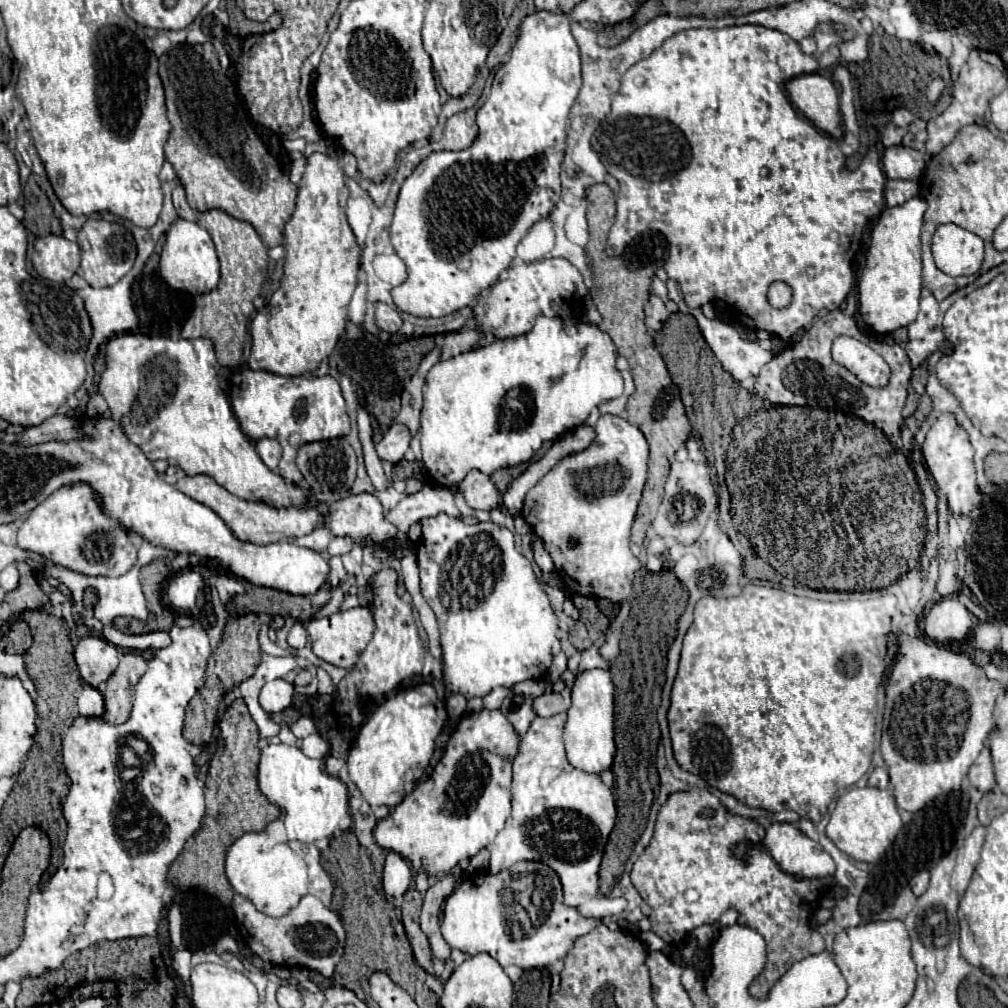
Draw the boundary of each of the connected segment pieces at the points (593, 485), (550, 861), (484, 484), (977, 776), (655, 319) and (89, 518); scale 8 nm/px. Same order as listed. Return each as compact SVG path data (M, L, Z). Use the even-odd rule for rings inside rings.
M602 414L594 430L596 438L586 450L562 458L546 476L540 478L532 490L528 490L522 516L532 526L534 534L542 538L558 574L572 592L592 598L608 598L612 602L624 602L632 594L632 582L640 570L640 562L630 552L630 528L646 482L648 442L640 428L612 414ZM612 420L622 420L622 426L612 424Z
M566 712L550 716L550 718L534 718L530 730L522 736L520 750L514 758L514 776L512 776L512 816L506 820L502 832L496 834L496 840L490 848L490 872L498 874L522 860L536 860L550 866L564 888L564 902L566 906L574 906L582 916L592 918L608 918L614 914L624 912L626 898L608 898L598 890L598 868L604 854L604 846L608 834L616 822L616 804L612 790L600 780L596 774L588 774L576 770L564 752L562 728L566 724Z
M480 470L468 472L468 476L458 484L458 490L462 490L468 506L474 510L494 510L498 506L498 490L490 476Z
M988 746L980 752L976 762L972 764L972 768L968 772L968 778L970 778L970 784L974 788L978 788L980 792L990 792L996 786L994 770L992 770L992 758L990 758L990 748Z
M650 296L646 304L646 326L650 330L660 330L666 320L668 320L668 310L664 302L658 296Z
M88 484L64 486L56 490L52 496L48 496L42 504L38 504L18 530L18 548L36 552L42 558L54 562L56 566L64 566L68 570L88 576L118 576L118 574L126 574L126 570L130 570L136 564L136 548L130 536L126 534L126 530L118 526L116 520L108 518L100 510L100 502Z

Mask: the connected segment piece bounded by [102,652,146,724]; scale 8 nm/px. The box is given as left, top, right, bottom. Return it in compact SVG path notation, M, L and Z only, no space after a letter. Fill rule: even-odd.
M124 654L118 670L108 678L104 688L104 720L110 724L122 724L130 718L134 702L134 686L146 672L146 660L140 654Z

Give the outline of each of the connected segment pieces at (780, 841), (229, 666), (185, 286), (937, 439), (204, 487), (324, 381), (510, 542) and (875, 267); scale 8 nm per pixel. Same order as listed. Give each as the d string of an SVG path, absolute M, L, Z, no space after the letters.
M776 822L766 830L766 836L762 840L762 844L766 846L766 850L770 852L770 856L774 858L774 862L790 876L796 878L828 878L834 874L836 866L834 860L828 852L820 850L822 846L818 842L814 842L812 838L808 838L806 834L802 834L794 824L788 822Z
M256 614L234 618L226 624L224 636L214 650L216 674L226 686L238 686L254 674L260 660L260 620Z
M178 218L166 232L166 244L160 254L160 276L170 288L180 292L206 294L214 290L220 280L220 262L210 234L196 222Z
M946 412L930 426L926 442L922 444L922 456L938 484L938 490L948 498L948 508L952 514L970 514L976 506L980 506L982 496L976 486L976 470L972 462L974 448L968 440L968 432L956 422L954 414Z
M198 474L198 476L184 476L174 484L180 492L194 498L196 502L212 508L224 524L232 530L232 534L242 542L252 544L272 544L272 542L284 542L292 540L296 536L310 534L316 526L322 524L322 512L318 508L308 506L292 506L292 508L272 508L264 502L248 502L234 494L230 494L226 488L222 488L214 478Z
M250 368L238 370L232 376L230 404L242 432L248 438L274 438L280 442L284 452L278 474L296 484L304 480L302 474L294 468L294 458L302 444L350 434L346 402L342 398L338 382L332 376L278 376L262 370L254 372Z
M446 514L424 518L422 538L416 544L416 556L422 596L434 610L440 626L444 684L450 692L458 692L466 698L482 698L498 686L510 688L518 682L540 680L546 676L552 658L560 652L560 640L556 636L558 618L546 592L540 588L532 564L516 550L514 536L508 528L494 522L478 522L470 526Z
M912 198L912 200L904 202L902 206L884 208L878 222L874 224L872 244L866 254L866 266L864 266L860 282L858 282L858 312L864 318L864 322L870 324L880 334L894 332L900 326L908 326L910 322L914 322L914 318L918 314L918 300L920 300L920 290L922 290L920 232L924 226L924 212L926 212L926 202L922 198Z

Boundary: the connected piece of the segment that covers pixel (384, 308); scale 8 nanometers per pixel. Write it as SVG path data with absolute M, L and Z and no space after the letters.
M378 302L378 304L376 304L376 324L378 324L380 330L398 332L400 326L402 326L402 318L400 318L398 310L390 308L390 306L384 304L384 302Z

